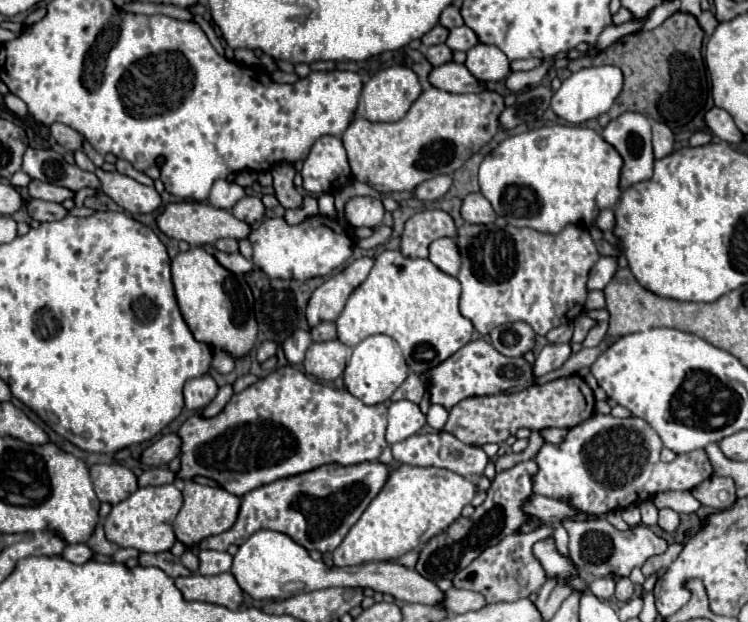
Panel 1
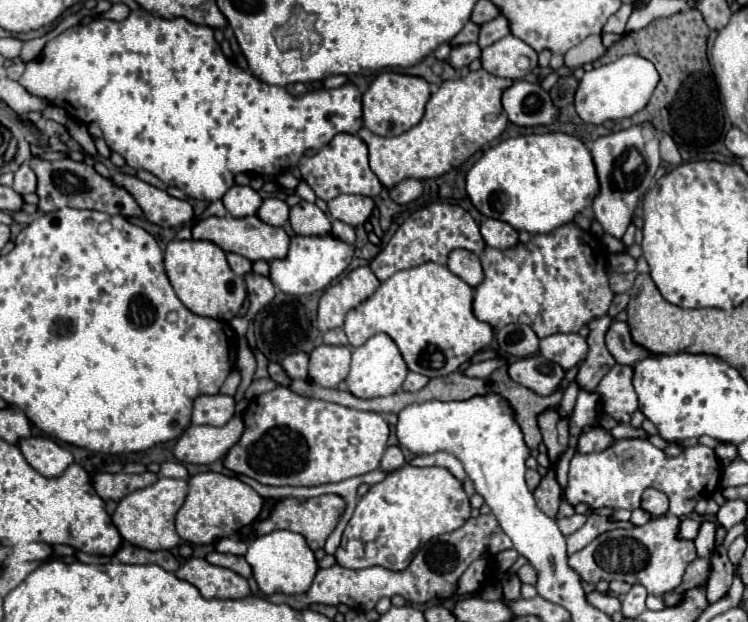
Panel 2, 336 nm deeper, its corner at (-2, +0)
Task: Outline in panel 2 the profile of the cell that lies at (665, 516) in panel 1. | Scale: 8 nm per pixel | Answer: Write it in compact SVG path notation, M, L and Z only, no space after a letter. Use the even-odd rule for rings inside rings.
M646 489L642 493L642 509L652 513L652 517L662 517L668 511L668 497L656 489Z

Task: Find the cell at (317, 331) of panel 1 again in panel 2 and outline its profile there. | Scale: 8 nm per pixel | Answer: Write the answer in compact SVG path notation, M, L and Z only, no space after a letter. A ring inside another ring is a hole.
M330 329L328 333L324 333L324 343L326 345L348 345L348 339L342 329Z

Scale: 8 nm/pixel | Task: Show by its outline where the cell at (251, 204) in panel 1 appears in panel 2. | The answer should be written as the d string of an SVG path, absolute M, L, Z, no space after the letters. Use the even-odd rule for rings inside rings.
M268 197L268 199L264 199L264 203L258 211L258 217L268 225L284 225L288 221L288 211L290 211L290 207L286 205L286 201Z

